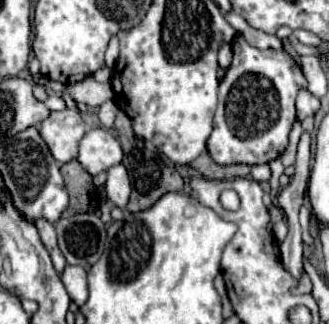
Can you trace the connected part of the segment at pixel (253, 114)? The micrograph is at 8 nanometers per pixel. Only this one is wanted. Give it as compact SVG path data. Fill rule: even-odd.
M242 34L232 42L232 64L228 66L218 92L218 110L214 114L214 130L208 138L208 152L218 164L266 164L278 158L288 146L288 134L296 120L294 100L300 90L308 88L308 82L300 66L284 50L260 50L250 46Z

